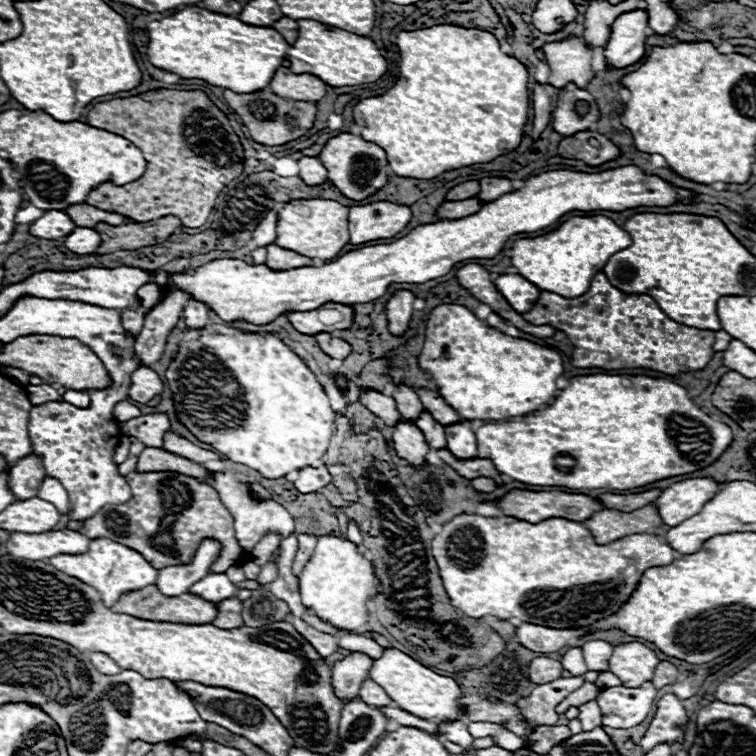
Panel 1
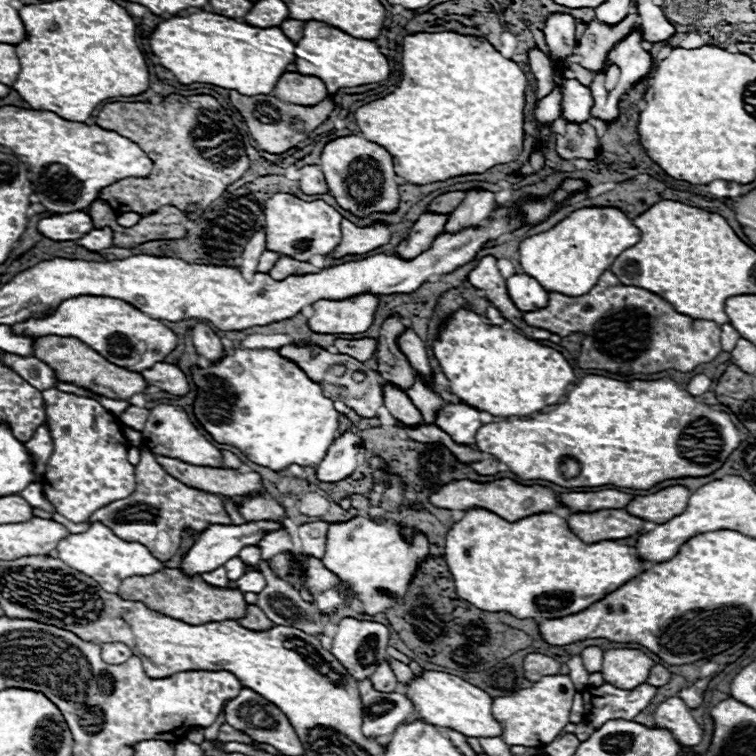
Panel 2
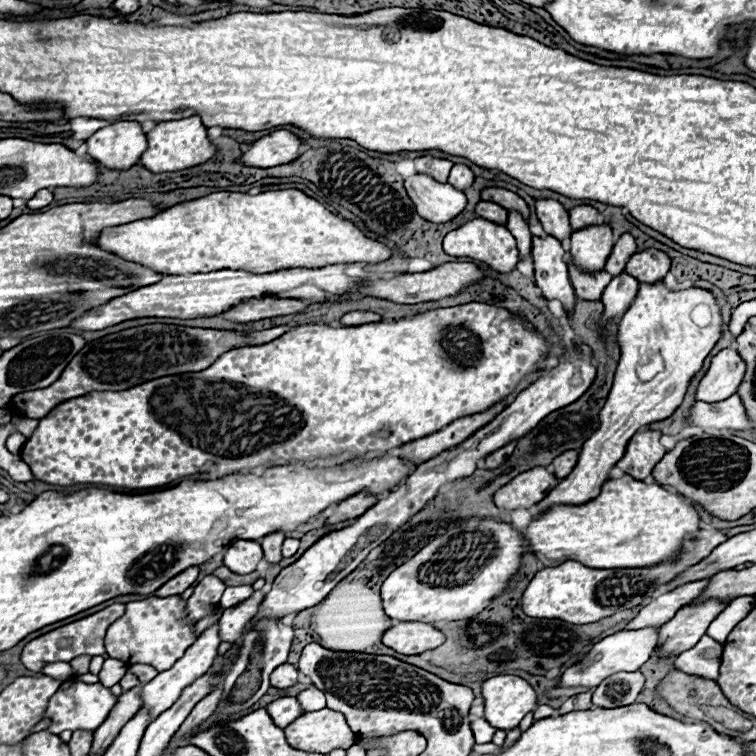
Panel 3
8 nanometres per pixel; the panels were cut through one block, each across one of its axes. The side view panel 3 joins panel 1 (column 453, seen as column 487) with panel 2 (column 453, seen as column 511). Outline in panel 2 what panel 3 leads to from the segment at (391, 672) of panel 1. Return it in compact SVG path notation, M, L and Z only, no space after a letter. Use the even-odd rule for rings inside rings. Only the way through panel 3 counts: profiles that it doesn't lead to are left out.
M424 670L422 676L414 676L412 682L404 684L404 694L410 696L414 710L434 726L452 728L464 736L474 738L492 738L500 736L500 724L492 716L492 696L488 696L484 690L468 684L466 680L446 674L446 672L432 672Z

